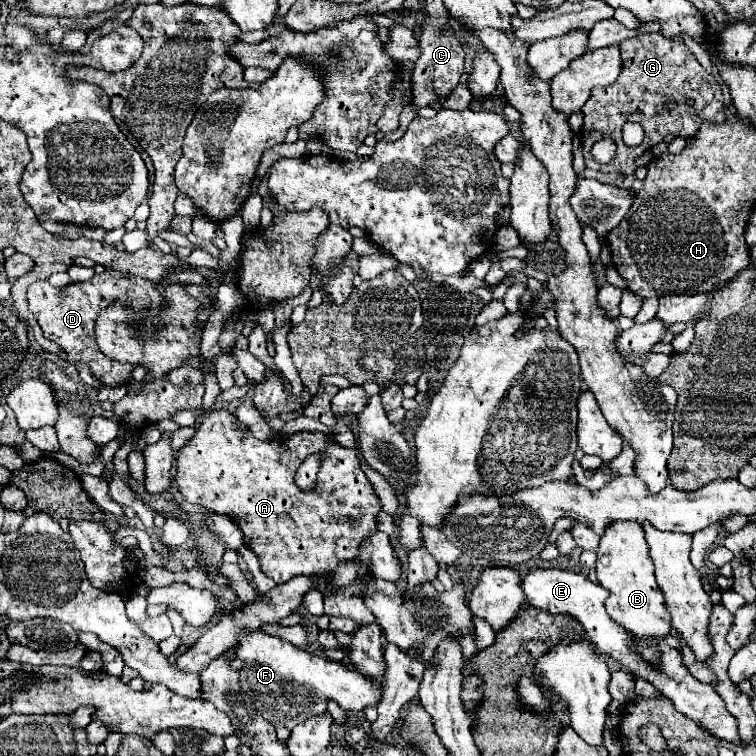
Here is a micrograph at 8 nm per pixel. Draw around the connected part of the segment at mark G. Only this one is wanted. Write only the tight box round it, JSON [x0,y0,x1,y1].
[581,33,725,175]

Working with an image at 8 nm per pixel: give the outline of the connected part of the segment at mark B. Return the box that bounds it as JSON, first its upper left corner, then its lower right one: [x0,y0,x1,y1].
[597,521,671,663]

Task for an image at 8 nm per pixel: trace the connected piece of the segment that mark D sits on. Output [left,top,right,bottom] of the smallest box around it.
[27,269,165,387]

